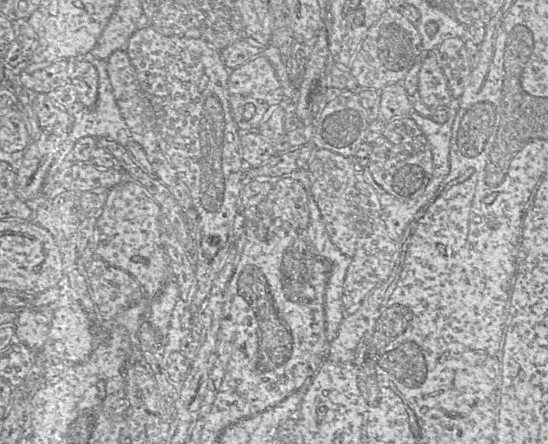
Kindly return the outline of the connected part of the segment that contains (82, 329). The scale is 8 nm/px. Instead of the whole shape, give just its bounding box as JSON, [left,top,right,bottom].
[36,289,95,364]

